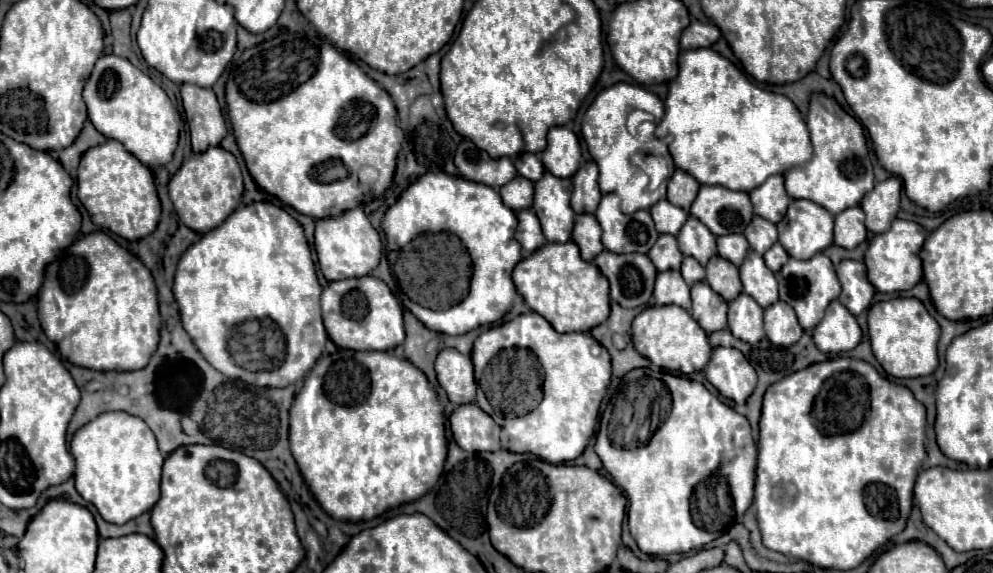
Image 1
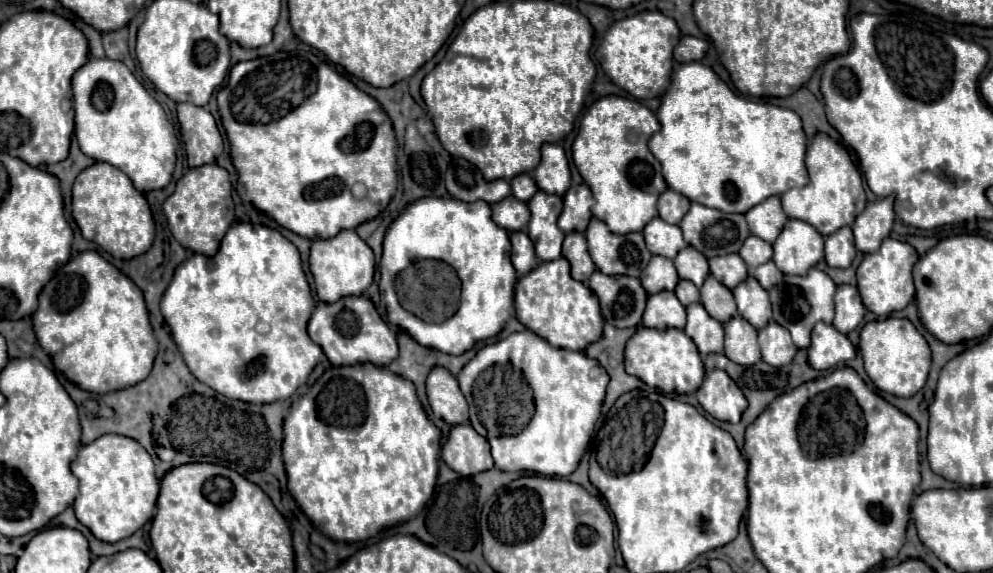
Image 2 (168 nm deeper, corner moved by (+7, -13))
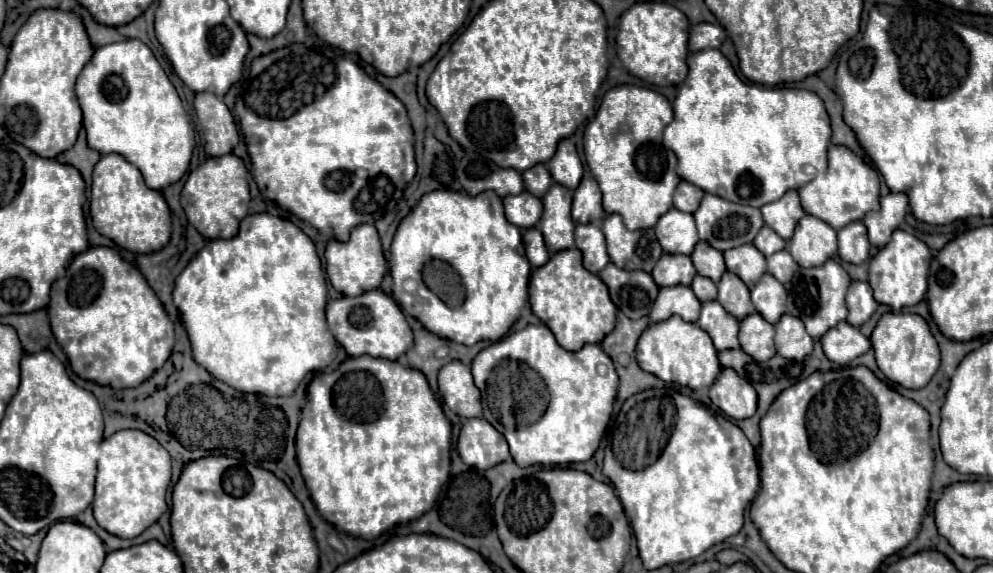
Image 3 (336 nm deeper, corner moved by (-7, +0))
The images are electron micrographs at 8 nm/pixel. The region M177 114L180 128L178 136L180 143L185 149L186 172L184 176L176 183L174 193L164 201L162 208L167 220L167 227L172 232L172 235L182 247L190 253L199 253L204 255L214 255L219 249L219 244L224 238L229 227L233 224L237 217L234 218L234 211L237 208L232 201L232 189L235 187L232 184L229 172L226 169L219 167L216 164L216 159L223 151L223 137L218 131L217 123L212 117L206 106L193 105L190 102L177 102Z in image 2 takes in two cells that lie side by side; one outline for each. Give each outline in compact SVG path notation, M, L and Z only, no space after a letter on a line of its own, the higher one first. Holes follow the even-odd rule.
M177 102L178 136L185 149L186 167L215 164L223 151L223 137L206 106Z
M216 163L188 168L184 176L176 183L174 193L163 202L162 208L167 220L167 227L172 232L174 239L190 253L214 255L218 251L225 233L228 232L231 224L237 220L237 217L234 218L234 211L237 212L237 208L232 201L232 189L235 186L233 186L228 173L226 169L219 167Z

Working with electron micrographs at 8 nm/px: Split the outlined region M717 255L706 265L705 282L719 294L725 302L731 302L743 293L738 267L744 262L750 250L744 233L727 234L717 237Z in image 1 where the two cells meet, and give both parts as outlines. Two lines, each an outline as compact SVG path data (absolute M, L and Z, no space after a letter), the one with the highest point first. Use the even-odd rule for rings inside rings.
M744 233L727 234L717 237L716 249L718 256L739 267L744 262L745 255L750 250L750 245L746 241Z
M718 255L713 256L706 265L704 281L714 292L725 299L725 302L731 302L743 293L738 267Z

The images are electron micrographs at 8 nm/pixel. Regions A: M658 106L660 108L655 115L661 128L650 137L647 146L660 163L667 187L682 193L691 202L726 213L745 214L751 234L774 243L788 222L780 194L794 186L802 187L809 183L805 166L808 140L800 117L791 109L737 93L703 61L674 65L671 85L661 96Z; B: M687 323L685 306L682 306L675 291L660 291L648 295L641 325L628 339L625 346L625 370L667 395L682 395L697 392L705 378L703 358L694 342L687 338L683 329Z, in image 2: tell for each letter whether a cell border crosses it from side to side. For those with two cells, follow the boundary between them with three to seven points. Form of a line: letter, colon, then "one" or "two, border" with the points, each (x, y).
A: two, border (779, 196), (767, 196), (744, 213)
B: two, border (641, 325), (661, 329), (669, 326), (682, 330)

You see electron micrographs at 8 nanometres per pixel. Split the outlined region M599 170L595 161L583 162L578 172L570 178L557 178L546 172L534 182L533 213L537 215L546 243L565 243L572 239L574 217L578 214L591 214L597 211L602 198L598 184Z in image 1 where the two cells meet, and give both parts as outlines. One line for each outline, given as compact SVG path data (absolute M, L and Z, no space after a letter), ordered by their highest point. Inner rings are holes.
M595 161L583 162L578 172L572 176L573 193L570 206L573 213L594 215L597 211L602 198L598 179L599 170Z
M546 171L534 182L531 208L537 215L546 243L565 243L572 239L576 217L570 206L572 193L572 179L557 178Z

